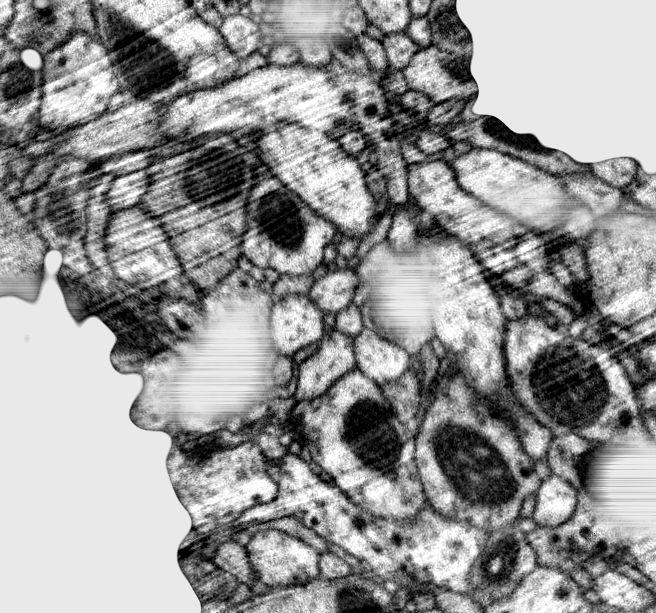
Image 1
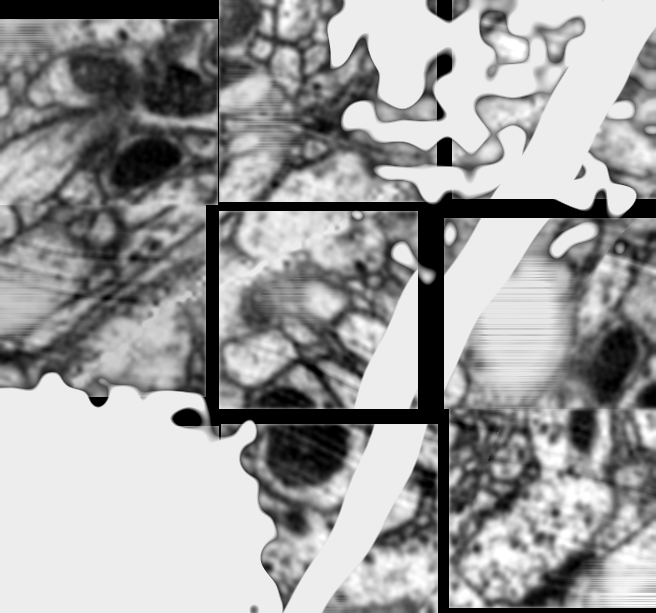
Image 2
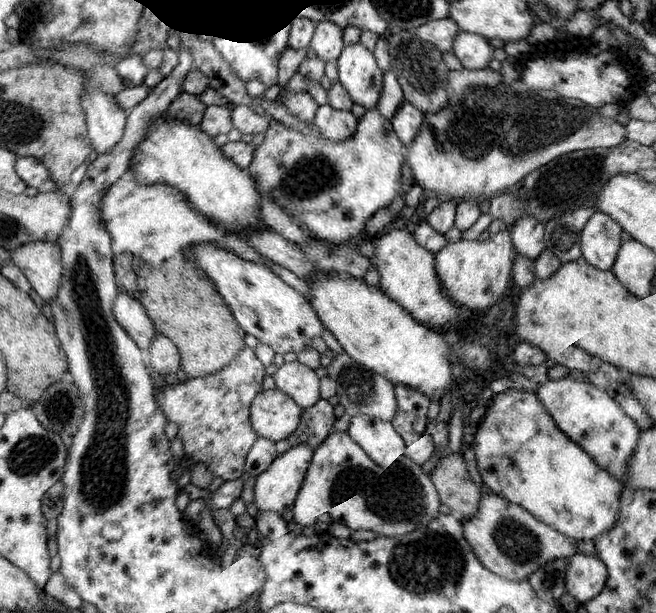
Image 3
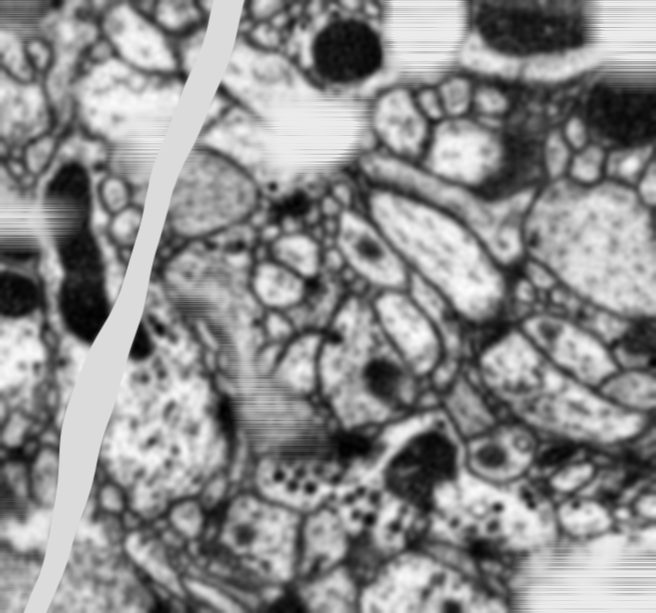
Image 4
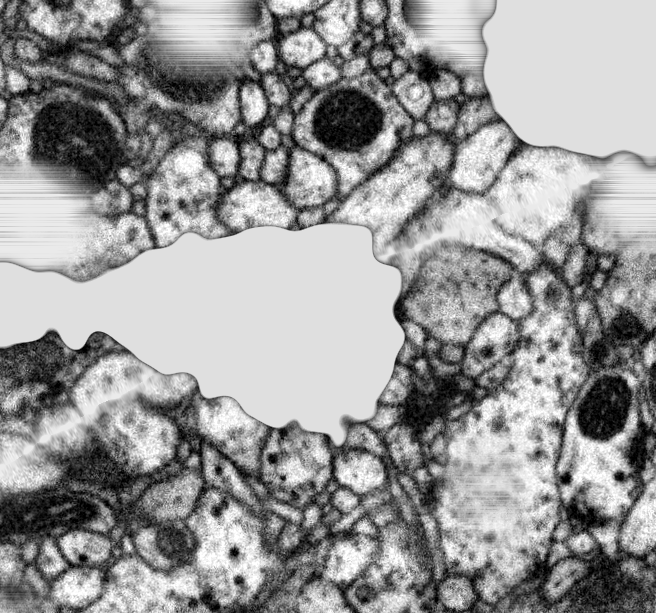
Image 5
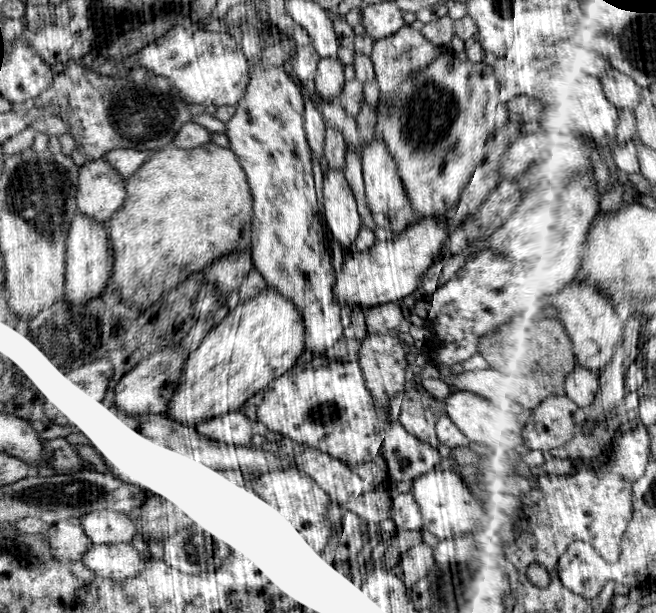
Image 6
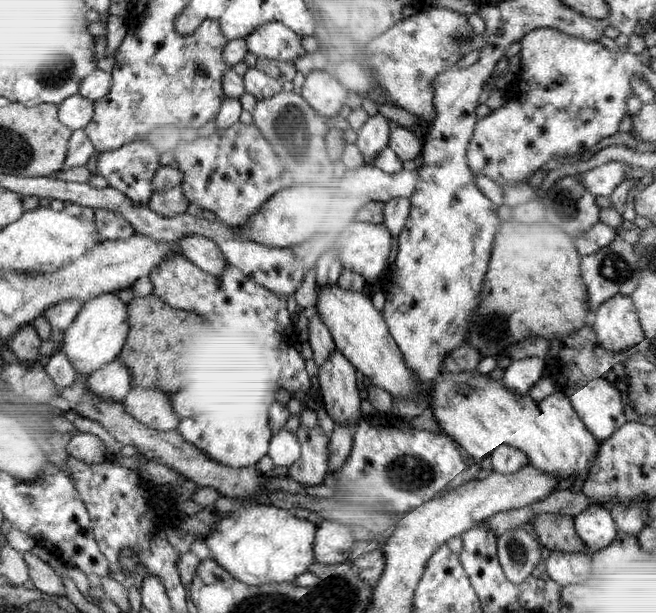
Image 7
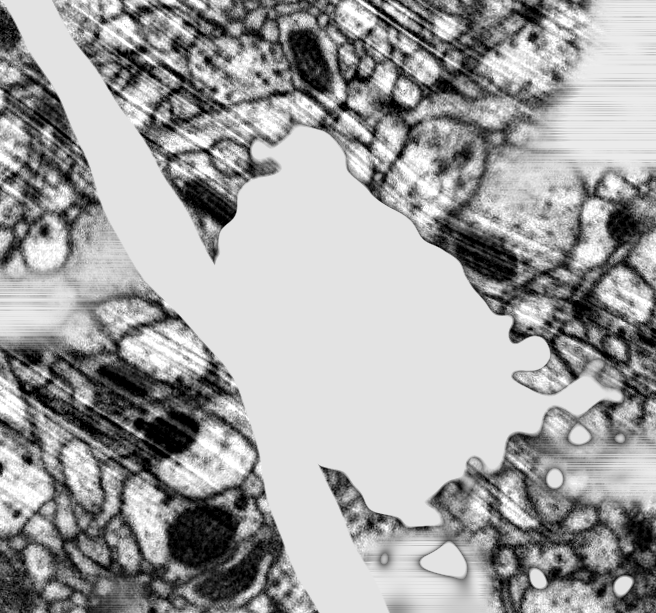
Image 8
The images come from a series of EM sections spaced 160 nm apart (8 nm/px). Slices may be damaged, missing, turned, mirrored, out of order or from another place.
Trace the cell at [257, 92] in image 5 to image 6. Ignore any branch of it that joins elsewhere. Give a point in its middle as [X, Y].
[329, 76]

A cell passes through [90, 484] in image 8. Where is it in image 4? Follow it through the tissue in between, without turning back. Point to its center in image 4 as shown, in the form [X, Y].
[188, 518]

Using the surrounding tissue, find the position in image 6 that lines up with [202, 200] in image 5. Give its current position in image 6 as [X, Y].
[287, 156]

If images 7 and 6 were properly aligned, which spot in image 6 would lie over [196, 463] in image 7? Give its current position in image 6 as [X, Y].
[516, 471]

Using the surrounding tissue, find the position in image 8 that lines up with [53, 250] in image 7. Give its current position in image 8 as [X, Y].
[29, 149]

